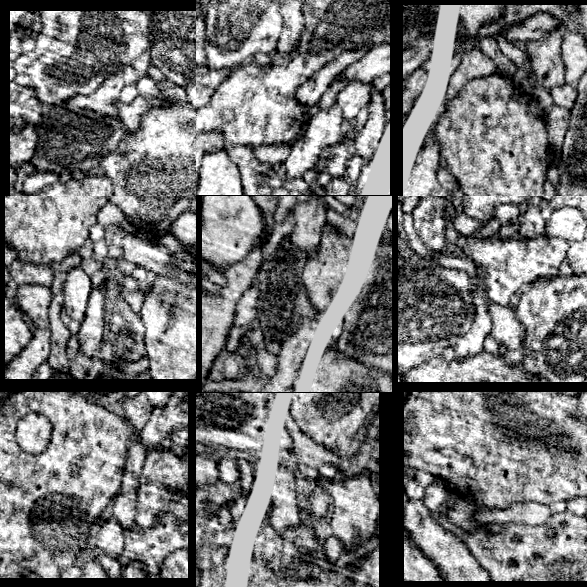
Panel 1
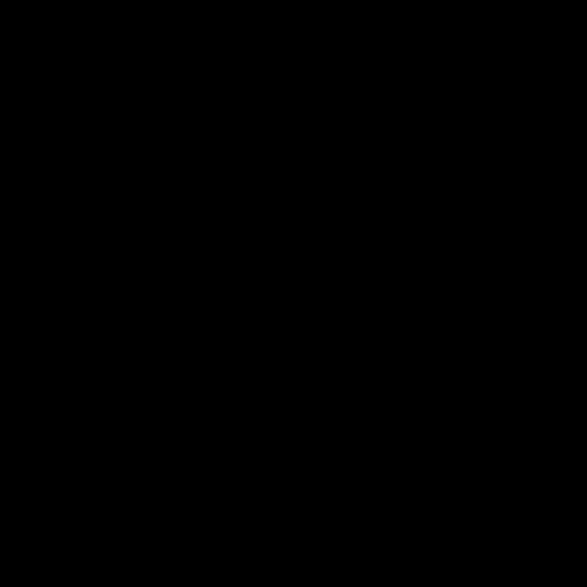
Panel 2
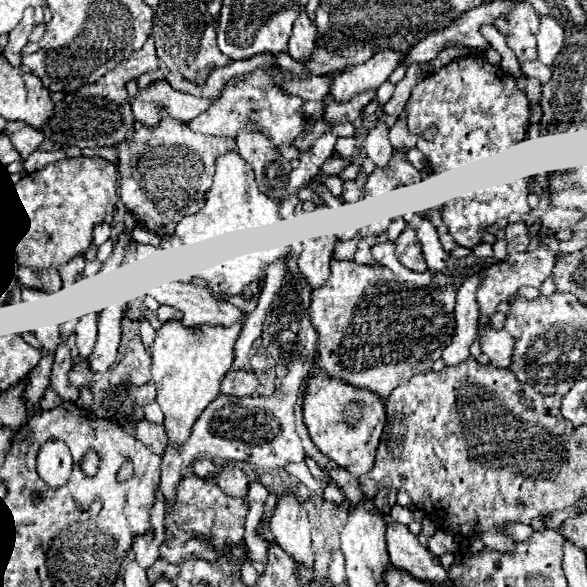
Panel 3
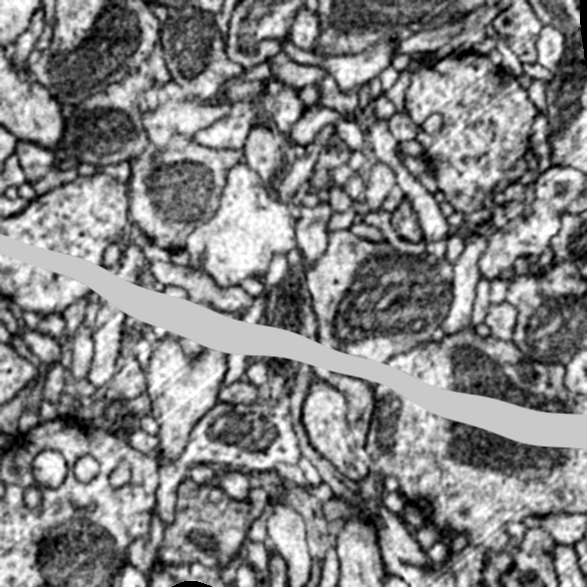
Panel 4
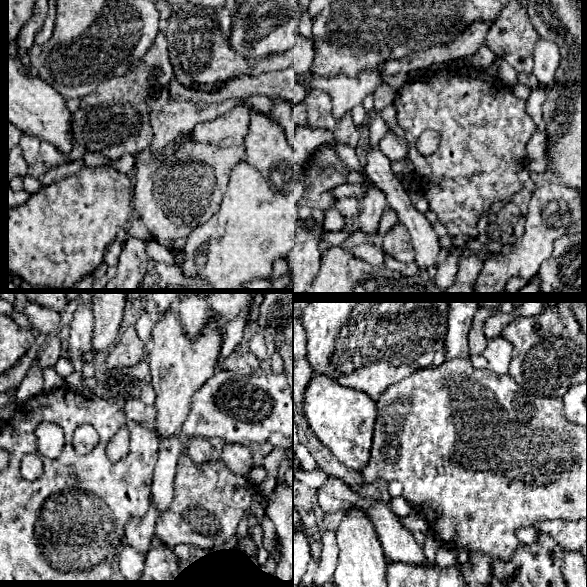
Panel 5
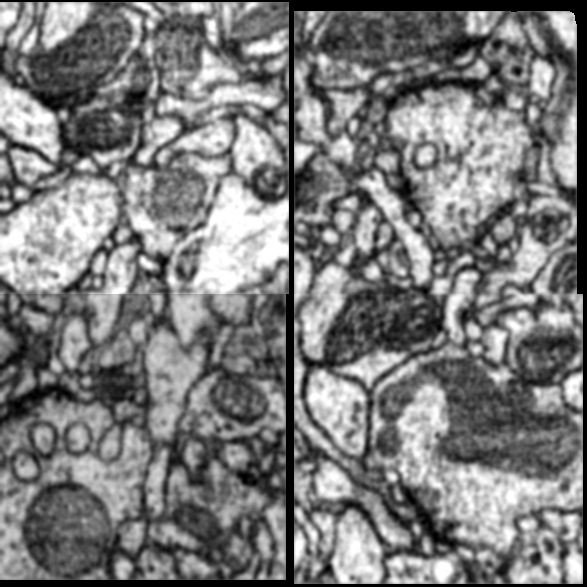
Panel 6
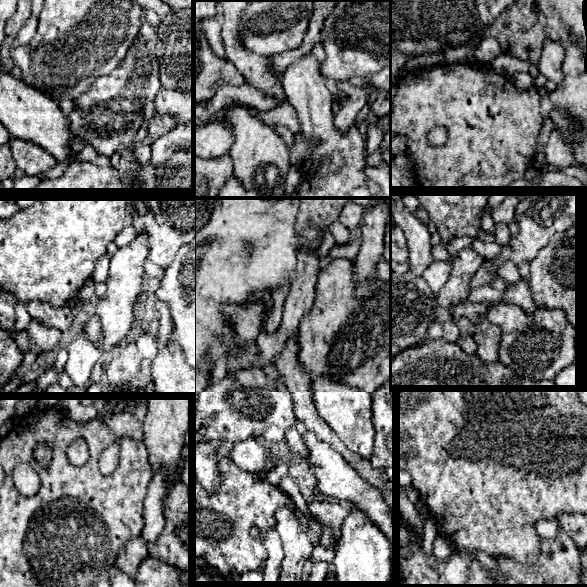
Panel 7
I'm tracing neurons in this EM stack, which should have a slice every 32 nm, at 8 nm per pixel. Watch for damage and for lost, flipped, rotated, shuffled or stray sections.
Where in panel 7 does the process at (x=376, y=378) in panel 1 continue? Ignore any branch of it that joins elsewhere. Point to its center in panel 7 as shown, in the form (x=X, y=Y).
(x=345, y=403)

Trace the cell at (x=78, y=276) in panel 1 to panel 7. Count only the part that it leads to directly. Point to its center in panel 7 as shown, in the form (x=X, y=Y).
(x=83, y=354)

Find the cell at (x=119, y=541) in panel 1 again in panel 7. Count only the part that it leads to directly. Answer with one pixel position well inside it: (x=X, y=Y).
(x=123, y=585)

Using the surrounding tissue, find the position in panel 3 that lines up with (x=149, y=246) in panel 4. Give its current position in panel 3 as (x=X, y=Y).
(x=138, y=230)

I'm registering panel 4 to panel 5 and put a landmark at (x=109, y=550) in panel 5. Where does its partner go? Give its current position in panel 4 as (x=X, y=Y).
(x=111, y=576)

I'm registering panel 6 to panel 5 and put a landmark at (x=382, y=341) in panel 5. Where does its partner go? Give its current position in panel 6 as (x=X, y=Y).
(x=379, y=328)

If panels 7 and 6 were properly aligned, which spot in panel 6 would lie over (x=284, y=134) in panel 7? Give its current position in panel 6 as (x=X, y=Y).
(x=282, y=133)

